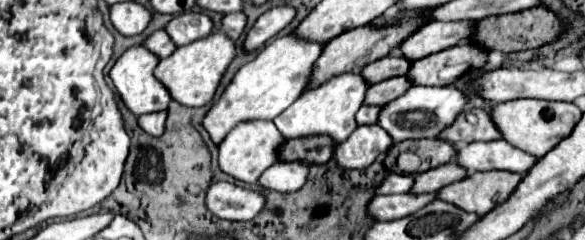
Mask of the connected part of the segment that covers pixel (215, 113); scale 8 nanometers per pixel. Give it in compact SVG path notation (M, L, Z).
M283 36L275 38L227 84L219 100L211 106L211 110L203 118L203 128L207 130L213 144L219 144L237 124L241 122L253 122L253 120L275 120L287 106L291 106L297 96L303 94L315 58L321 56L323 44L315 42L301 42L299 38Z

